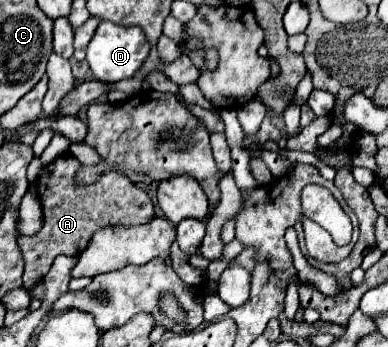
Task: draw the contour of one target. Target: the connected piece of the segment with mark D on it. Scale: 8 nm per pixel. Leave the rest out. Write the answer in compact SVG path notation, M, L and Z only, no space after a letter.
M101 22L87 46L87 62L95 74L95 80L119 82L125 78L133 78L135 72L145 64L149 52L151 44L141 28L123 28L113 22Z

